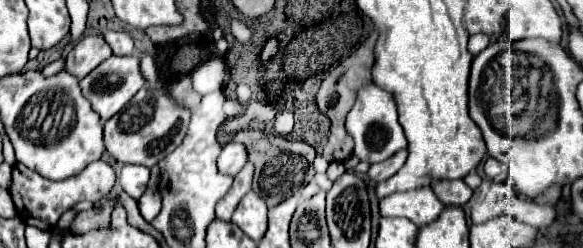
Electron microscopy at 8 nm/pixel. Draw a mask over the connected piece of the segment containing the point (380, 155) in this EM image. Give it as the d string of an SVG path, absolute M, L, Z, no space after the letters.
M370 82L362 92L358 92L356 102L352 110L348 112L345 122L346 132L354 140L354 154L361 159L361 152L368 162L382 162L406 148L406 136L402 126L398 124L398 114L396 114L396 100L392 94L388 94L384 88L378 88L378 84Z

